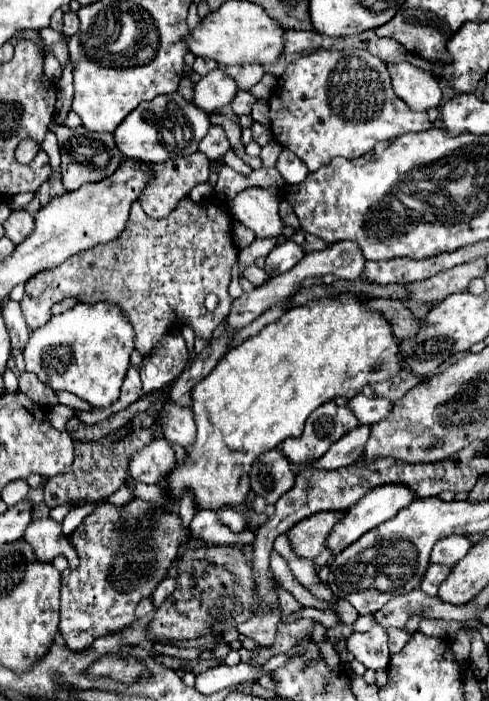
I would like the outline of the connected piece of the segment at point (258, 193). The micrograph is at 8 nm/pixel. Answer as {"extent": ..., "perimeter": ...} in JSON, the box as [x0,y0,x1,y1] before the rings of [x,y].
{"extent":[230,188,284,238],"perimeter":[[[246,188],[230,202],[232,216],[250,228],[256,238],[280,238],[284,222],[278,214],[278,200],[266,188]]]}

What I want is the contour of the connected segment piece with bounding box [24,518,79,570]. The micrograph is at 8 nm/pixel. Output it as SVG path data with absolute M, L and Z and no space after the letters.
M50 518L32 520L24 532L24 542L28 542L34 550L34 558L38 562L52 562L56 556L66 556L71 569L76 569L79 564L76 551L62 536L62 528L58 522Z

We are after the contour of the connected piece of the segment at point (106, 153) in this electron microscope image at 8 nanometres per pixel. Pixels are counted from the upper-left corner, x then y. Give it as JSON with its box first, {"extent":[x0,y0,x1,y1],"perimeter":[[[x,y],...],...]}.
{"extent":[50,122,122,192],"perimeter":[[[54,122],[50,124],[50,130],[54,130],[54,134],[58,136],[58,144],[60,144],[60,152],[62,152],[62,184],[68,192],[78,190],[86,182],[100,182],[100,180],[112,176],[114,170],[122,162],[122,154],[114,144],[112,134],[90,132],[84,126],[80,126],[80,128],[58,126]]]}

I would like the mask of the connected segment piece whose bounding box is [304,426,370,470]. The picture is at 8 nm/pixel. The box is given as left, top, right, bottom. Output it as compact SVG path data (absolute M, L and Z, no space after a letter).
M358 426L350 434L334 442L334 446L330 446L330 450L322 458L318 458L318 462L304 462L304 466L320 468L320 470L336 470L342 466L350 466L360 458L368 434L370 434L370 426Z

